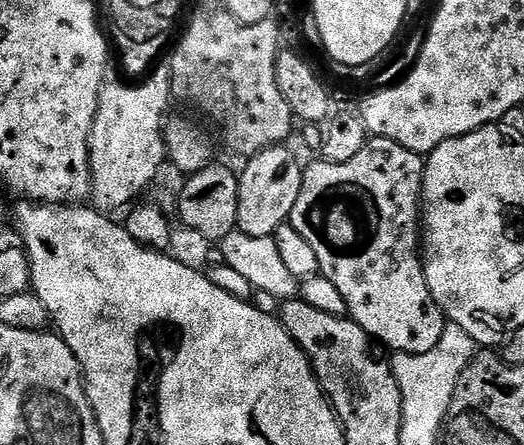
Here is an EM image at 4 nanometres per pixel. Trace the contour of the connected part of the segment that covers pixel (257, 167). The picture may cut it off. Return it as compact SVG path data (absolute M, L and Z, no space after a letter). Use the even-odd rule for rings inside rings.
M276 145L260 151L245 164L239 173L237 231L252 238L273 237L280 225L291 217L298 200L303 176L302 164L285 145Z

